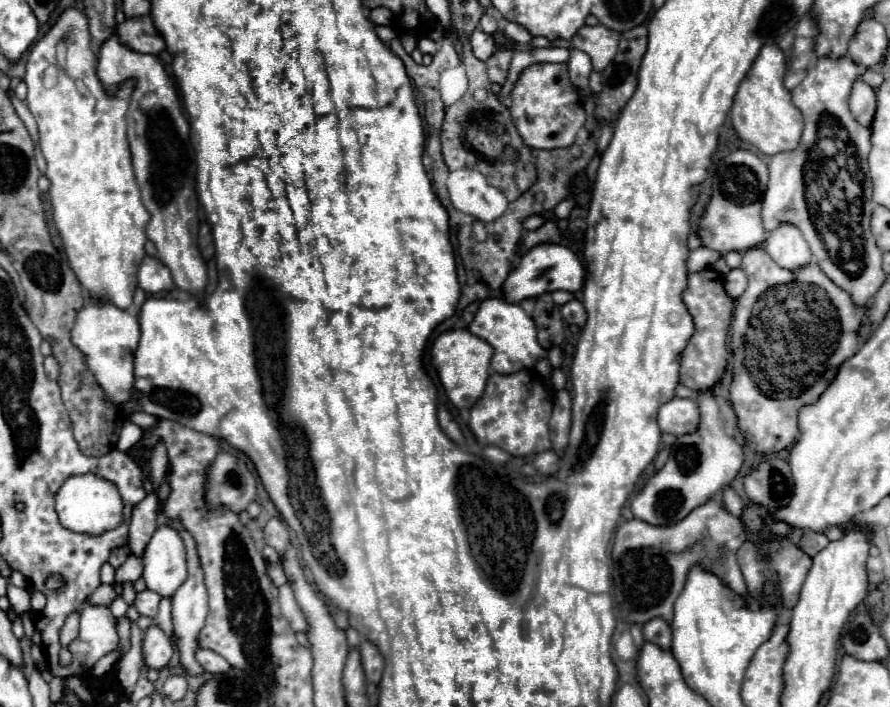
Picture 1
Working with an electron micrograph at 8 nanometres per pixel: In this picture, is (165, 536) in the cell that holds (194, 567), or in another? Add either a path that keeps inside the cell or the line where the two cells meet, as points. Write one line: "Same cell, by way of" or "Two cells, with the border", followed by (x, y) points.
Two cells, with the border (166, 522), (168, 526), (176, 528), (179, 532), (185, 544), (188, 565), (187, 580), (171, 598)

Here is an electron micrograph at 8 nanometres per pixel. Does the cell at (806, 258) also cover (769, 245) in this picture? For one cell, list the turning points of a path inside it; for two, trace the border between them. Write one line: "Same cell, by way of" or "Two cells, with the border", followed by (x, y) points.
Same cell, by way of (789, 249)

